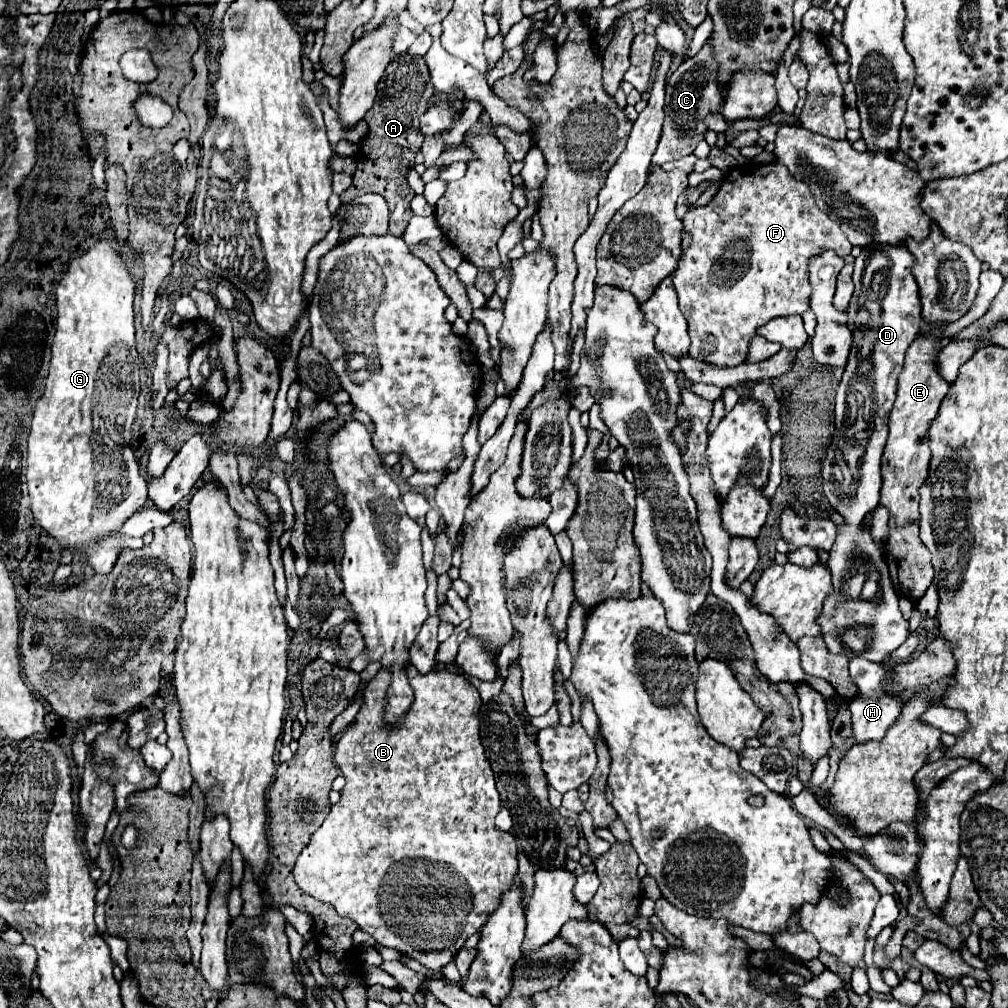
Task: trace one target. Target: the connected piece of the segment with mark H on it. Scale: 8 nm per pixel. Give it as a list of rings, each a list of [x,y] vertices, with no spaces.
[[[856,656],[850,660],[850,676],[860,688],[860,694],[854,696],[848,704],[852,712],[852,730],[856,742],[880,740],[882,736],[886,736],[886,730],[900,718],[904,706],[904,698],[900,694],[890,694],[890,666],[884,662],[870,662],[862,656]]]

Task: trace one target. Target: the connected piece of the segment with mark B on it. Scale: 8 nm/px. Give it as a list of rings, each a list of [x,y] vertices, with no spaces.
[[[406,666],[406,672],[410,678],[410,686],[414,690],[414,702],[410,710],[406,712],[406,718],[402,718],[398,726],[386,728],[386,722],[384,722],[386,690],[390,688],[390,670],[380,668],[380,672],[366,684],[360,712],[356,720],[350,724],[350,728],[346,728],[342,738],[336,742],[336,750],[334,750],[334,760],[342,776],[346,778],[346,786],[340,792],[340,802],[336,802],[330,808],[322,826],[312,834],[308,846],[298,856],[296,866],[294,866],[294,880],[306,894],[332,904],[340,916],[354,920],[358,928],[368,932],[378,944],[394,948],[398,952],[406,952],[410,958],[434,970],[434,978],[442,978],[440,968],[446,966],[454,958],[454,954],[462,948],[468,936],[476,934],[482,928],[482,922],[486,922],[488,914],[498,906],[500,894],[506,892],[506,888],[514,882],[514,876],[518,872],[518,862],[516,862],[518,844],[512,834],[498,830],[494,824],[494,818],[500,812],[500,794],[496,790],[494,772],[484,754],[484,746],[478,734],[478,708],[482,704],[478,690],[464,676],[452,674],[448,670],[420,674],[418,670],[414,670],[414,666]]]

